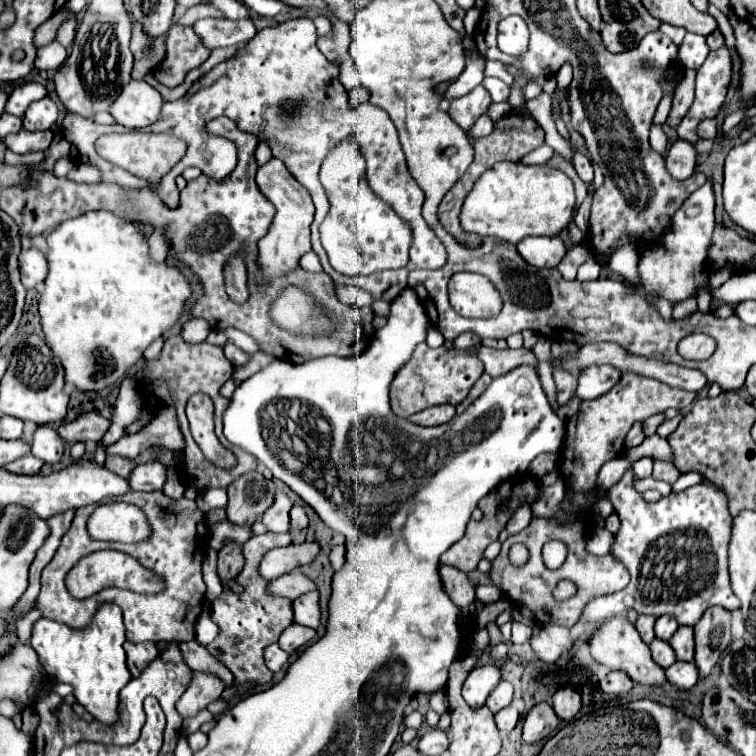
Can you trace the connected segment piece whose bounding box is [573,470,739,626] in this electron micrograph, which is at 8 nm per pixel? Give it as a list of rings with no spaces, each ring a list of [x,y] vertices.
[[[627,470],[623,480],[619,480],[619,484],[615,484],[613,488],[593,490],[587,496],[575,494],[573,502],[593,502],[599,494],[607,494],[611,498],[615,512],[621,520],[621,530],[615,534],[615,544],[613,544],[611,554],[627,566],[627,570],[631,572],[631,582],[627,584],[627,588],[623,588],[619,592],[591,600],[587,604],[581,620],[603,622],[613,616],[625,614],[627,610],[633,608],[639,614],[651,614],[655,618],[661,614],[669,614],[679,624],[693,626],[703,616],[703,612],[711,606],[723,606],[731,612],[739,608],[739,598],[731,590],[731,580],[729,580],[729,572],[727,572],[727,548],[729,548],[729,540],[731,540],[733,518],[727,510],[727,498],[719,488],[715,488],[709,482],[703,482],[703,484],[691,486],[679,494],[671,492],[669,496],[663,496],[659,502],[651,504],[651,502],[645,502],[643,496],[633,488],[631,470]]]

